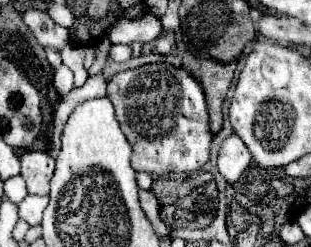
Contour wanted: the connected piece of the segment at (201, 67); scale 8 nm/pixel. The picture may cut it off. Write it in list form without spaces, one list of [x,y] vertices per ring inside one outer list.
[[[185,52],[181,66],[187,68],[187,72],[191,72],[203,84],[205,100],[207,100],[207,108],[209,108],[211,132],[217,134],[223,124],[221,104],[231,86],[231,78],[233,78],[237,62],[235,64],[219,64],[213,60],[199,60],[191,52]]]

